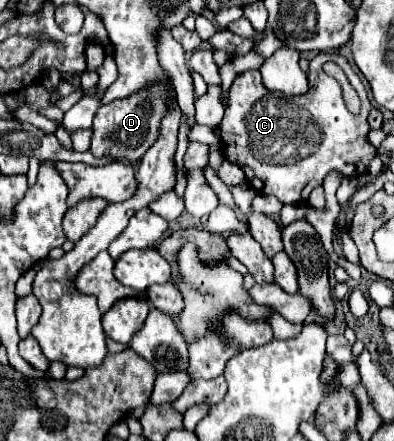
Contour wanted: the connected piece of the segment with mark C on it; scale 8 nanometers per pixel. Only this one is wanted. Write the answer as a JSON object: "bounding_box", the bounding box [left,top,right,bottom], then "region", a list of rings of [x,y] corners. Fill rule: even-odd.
{"bounding_box":[220,54,378,204],"region":[[[318,54],[310,62],[308,80],[308,94],[284,96],[264,88],[258,70],[248,70],[234,80],[230,88],[230,106],[220,122],[224,156],[244,170],[252,188],[262,194],[276,196],[282,204],[306,204],[310,192],[320,186],[330,172],[338,172],[342,176],[366,174],[370,160],[378,152],[368,142],[370,126],[366,118],[372,104],[364,84],[348,60],[338,54]],[[330,60],[344,66],[346,78],[358,92],[362,102],[362,112],[358,116],[348,112],[340,84],[324,74],[322,66]]]}

